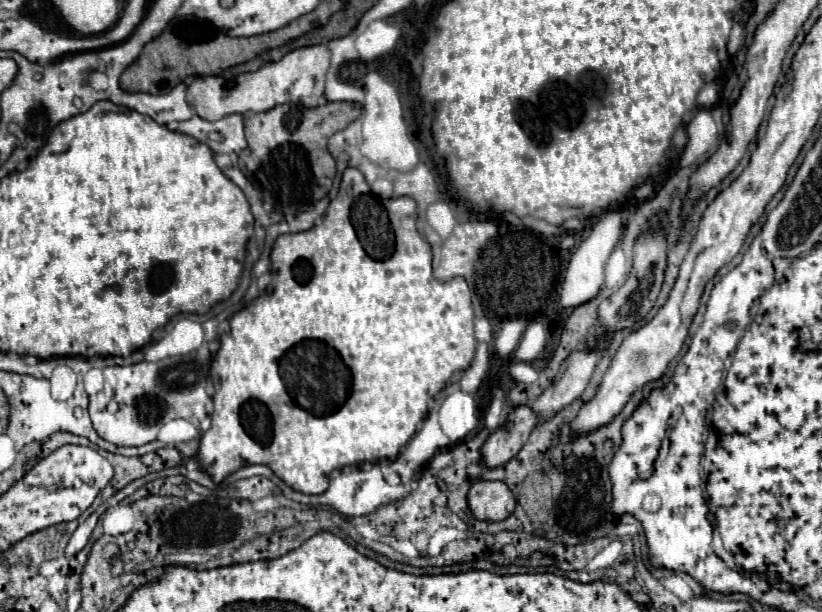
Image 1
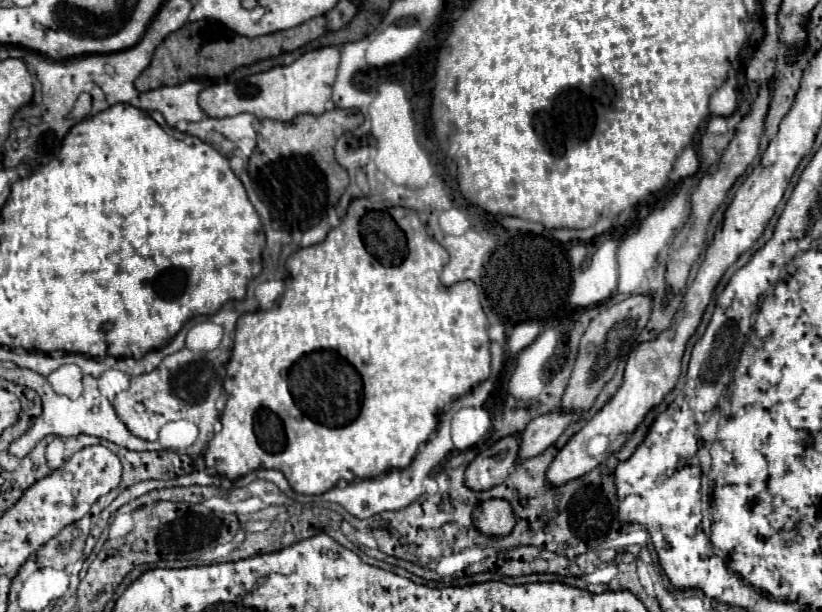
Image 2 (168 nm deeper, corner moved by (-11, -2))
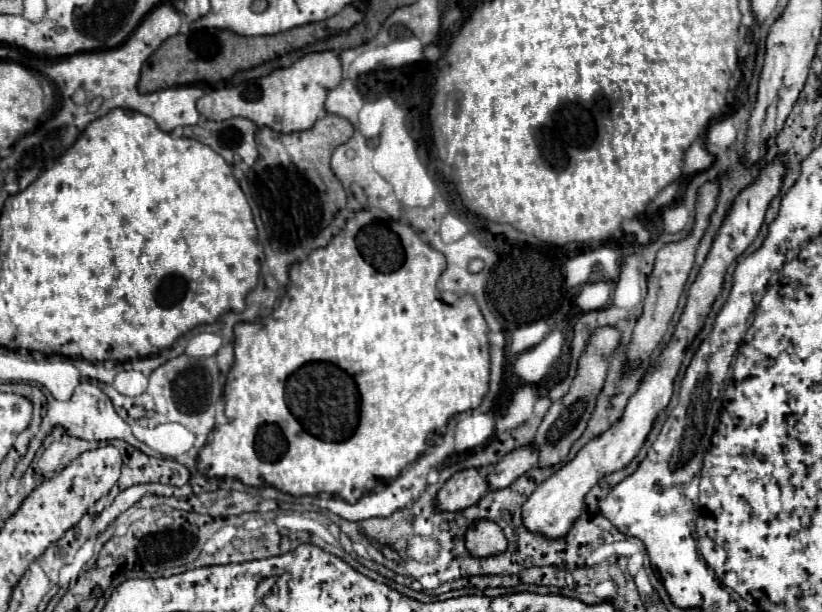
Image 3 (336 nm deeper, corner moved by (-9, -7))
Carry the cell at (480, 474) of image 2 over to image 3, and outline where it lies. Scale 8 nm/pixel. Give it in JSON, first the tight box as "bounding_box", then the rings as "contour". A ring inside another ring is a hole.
{"bounding_box":[437,469,489,511],"contour":[[[463,469],[455,473],[437,493],[437,507],[445,511],[461,511],[477,503],[489,491],[485,475],[479,469]]]}

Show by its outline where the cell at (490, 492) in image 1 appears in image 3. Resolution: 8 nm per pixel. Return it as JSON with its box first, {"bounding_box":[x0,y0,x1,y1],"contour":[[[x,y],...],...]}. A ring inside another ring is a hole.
{"bounding_box":[465,519,507,557],"contour":[[[477,519],[465,533],[465,545],[473,557],[489,557],[507,549],[503,529],[489,519]]]}

